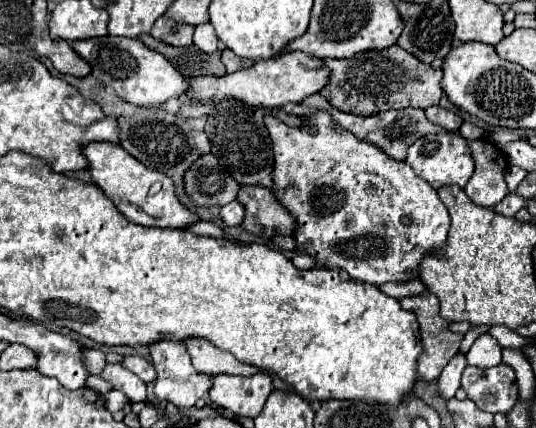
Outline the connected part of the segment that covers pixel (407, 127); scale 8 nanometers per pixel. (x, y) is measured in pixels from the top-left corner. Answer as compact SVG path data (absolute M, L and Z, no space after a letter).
M319 94L309 96L309 98L307 98L305 102L301 102L301 104L307 104L307 106L311 106L311 108L327 108L327 110L333 114L333 122L337 122L341 128L353 132L357 138L379 146L383 152L387 152L387 154L393 156L395 160L405 160L407 148L409 148L415 140L427 136L427 134L439 134L439 132L443 132L443 128L437 128L437 124L433 124L433 122L425 116L425 110L421 110L421 108L401 108L401 110L387 110L387 112L381 112L381 114L375 114L375 116L355 116L355 114L339 112L337 108L329 106Z

